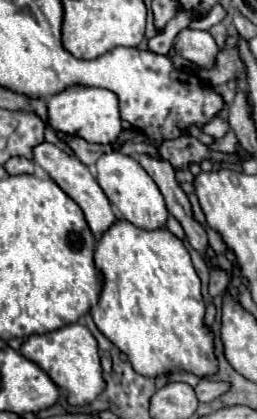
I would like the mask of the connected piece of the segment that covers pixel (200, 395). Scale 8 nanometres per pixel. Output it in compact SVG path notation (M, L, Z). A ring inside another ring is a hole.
M201 379L199 385L195 387L195 395L201 403L211 403L219 395L223 395L227 389L229 389L227 383L215 383L215 381L209 381L209 379Z

